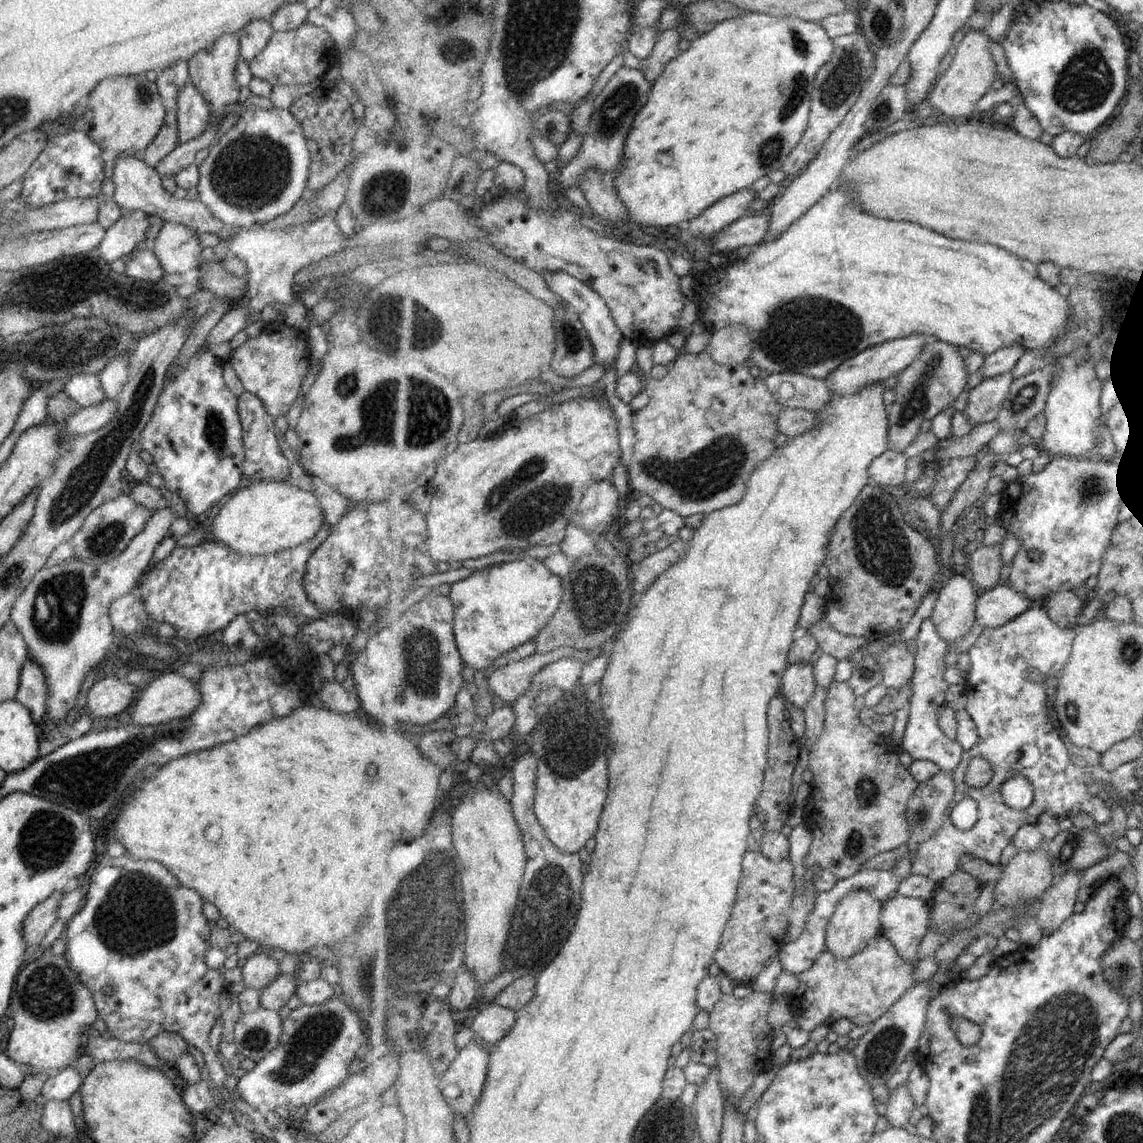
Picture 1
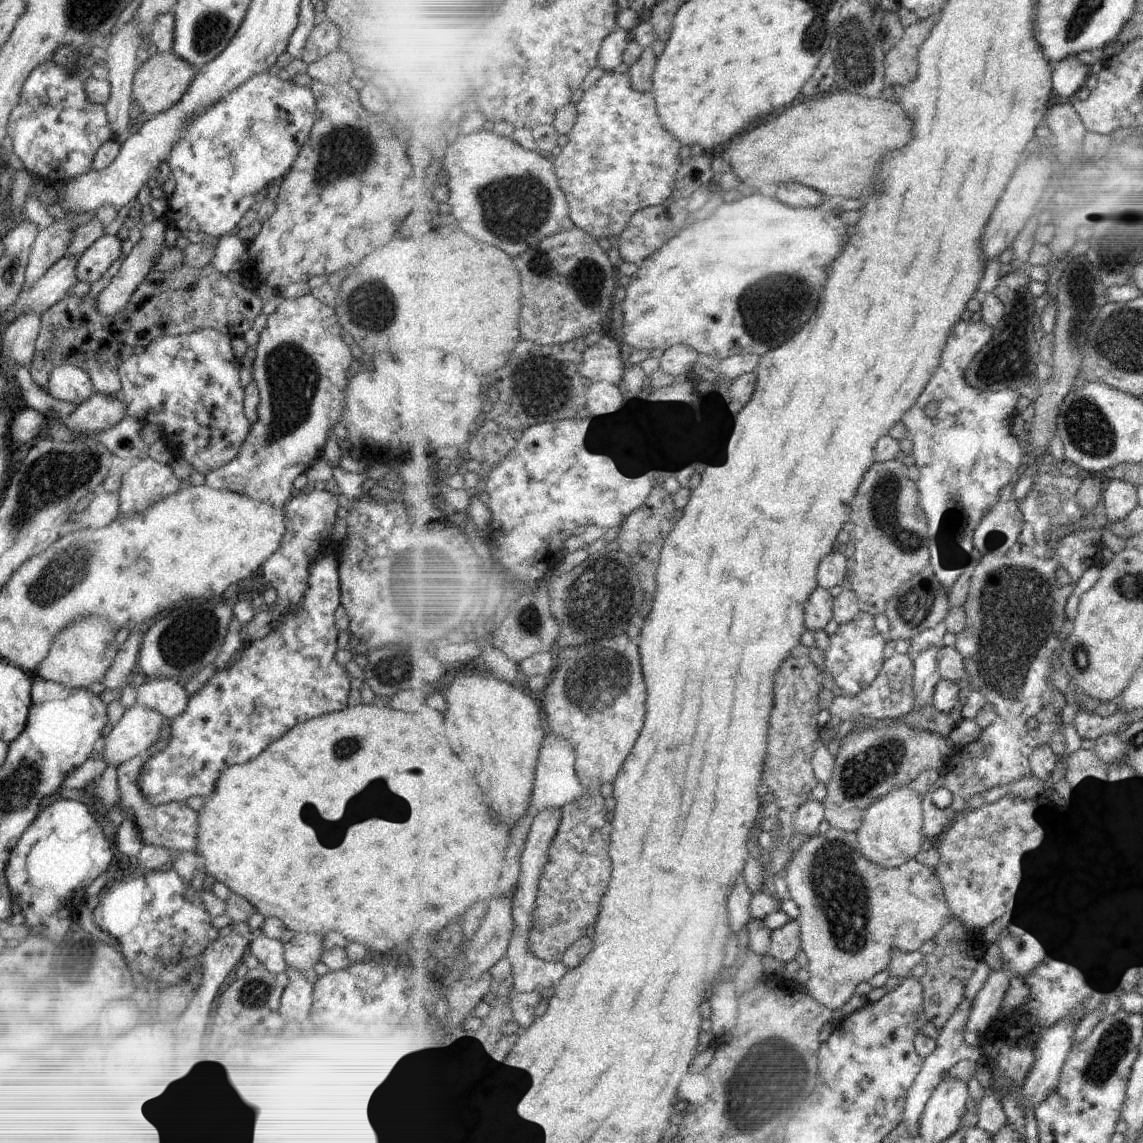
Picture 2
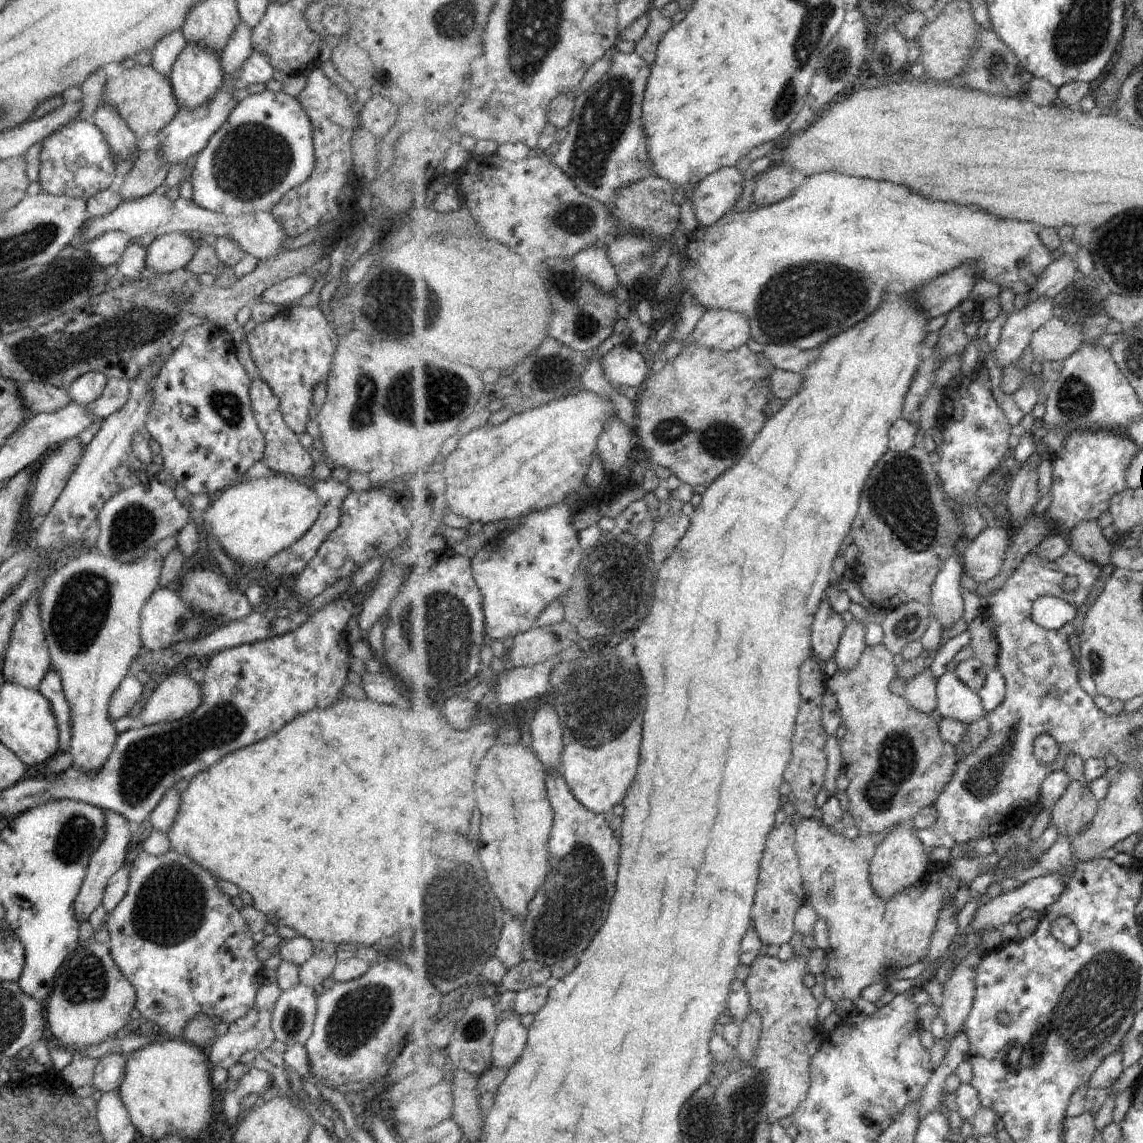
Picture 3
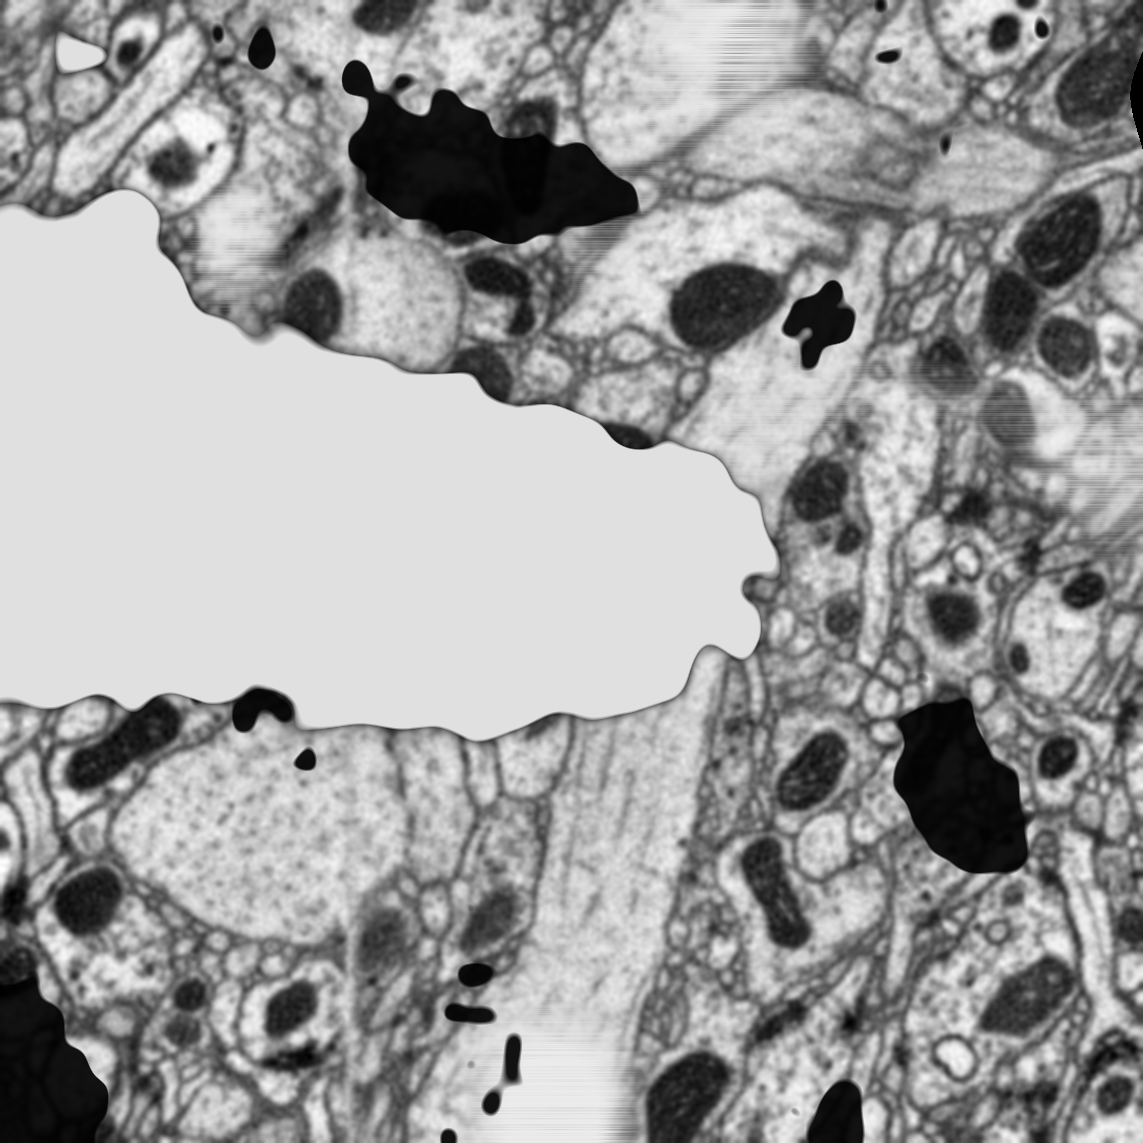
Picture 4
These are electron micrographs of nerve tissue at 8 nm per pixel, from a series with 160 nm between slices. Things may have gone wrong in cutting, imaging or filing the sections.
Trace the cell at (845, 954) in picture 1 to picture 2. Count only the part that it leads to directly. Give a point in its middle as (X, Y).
(892, 834)

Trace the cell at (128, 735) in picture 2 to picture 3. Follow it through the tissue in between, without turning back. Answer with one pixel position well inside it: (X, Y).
(178, 695)

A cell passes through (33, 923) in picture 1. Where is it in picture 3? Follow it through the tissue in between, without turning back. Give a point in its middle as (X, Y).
(110, 856)

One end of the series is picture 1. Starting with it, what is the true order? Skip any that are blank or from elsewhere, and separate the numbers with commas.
1, 3, 4, 2

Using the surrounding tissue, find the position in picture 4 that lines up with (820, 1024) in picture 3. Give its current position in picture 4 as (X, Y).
(750, 1025)

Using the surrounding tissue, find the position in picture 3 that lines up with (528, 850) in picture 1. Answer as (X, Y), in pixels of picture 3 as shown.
(563, 827)

